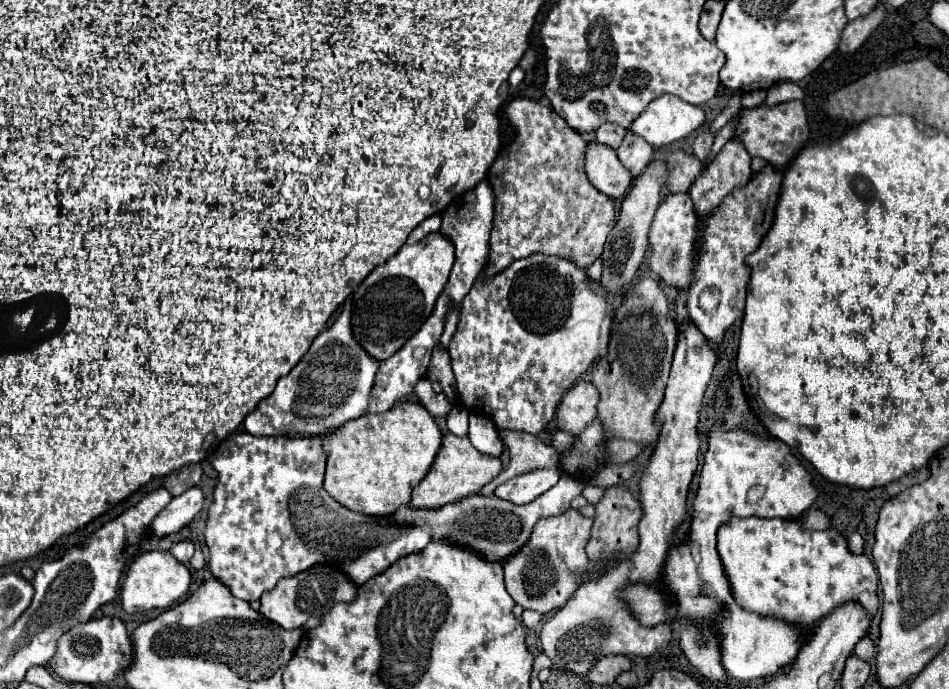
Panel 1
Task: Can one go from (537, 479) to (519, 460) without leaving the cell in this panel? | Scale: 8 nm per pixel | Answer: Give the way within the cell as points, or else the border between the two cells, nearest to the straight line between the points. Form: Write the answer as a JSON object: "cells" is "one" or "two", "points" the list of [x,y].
{"cells":"two","points":[[494,495],[496,488],[500,484],[511,480],[514,476],[519,476],[538,468],[555,468],[558,466]]}

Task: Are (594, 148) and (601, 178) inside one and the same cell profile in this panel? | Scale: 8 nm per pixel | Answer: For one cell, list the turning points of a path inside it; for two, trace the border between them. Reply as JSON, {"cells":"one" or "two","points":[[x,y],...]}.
{"cells":"one","points":[[594,163]]}

